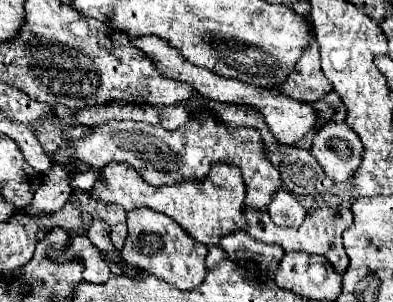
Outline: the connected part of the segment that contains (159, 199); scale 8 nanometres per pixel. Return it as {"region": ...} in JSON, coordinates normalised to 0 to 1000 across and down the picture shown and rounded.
{"region":[[[272,543],[272,556],[252,563],[247,603],[221,642],[237,662],[288,669],[313,682],[318,695],[374,682],[394,702],[415,702],[450,742],[461,742],[511,808],[557,808],[562,781],[623,755],[623,722],[613,715],[613,695],[628,623],[618,609],[608,556],[578,556],[578,543],[547,543],[547,556],[537,556],[537,570],[527,576],[527,596],[506,596],[506,609],[486,609],[486,596],[476,596],[476,609],[435,609],[415,623],[374,609],[344,570],[344,556],[323,543]]]}

